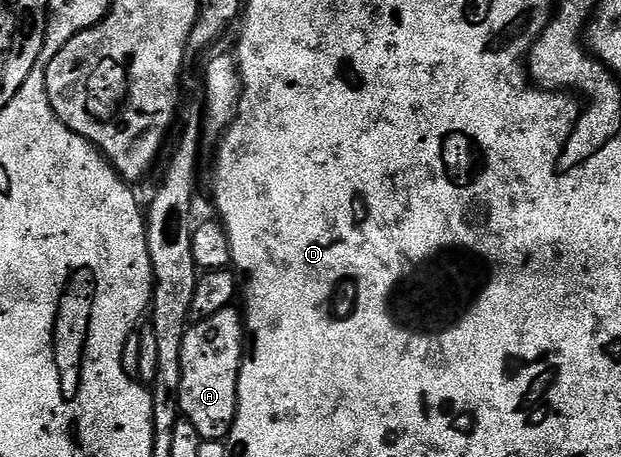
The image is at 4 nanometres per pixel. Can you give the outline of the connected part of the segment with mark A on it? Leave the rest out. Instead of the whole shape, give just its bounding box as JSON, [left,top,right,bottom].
[180,309,244,441]

